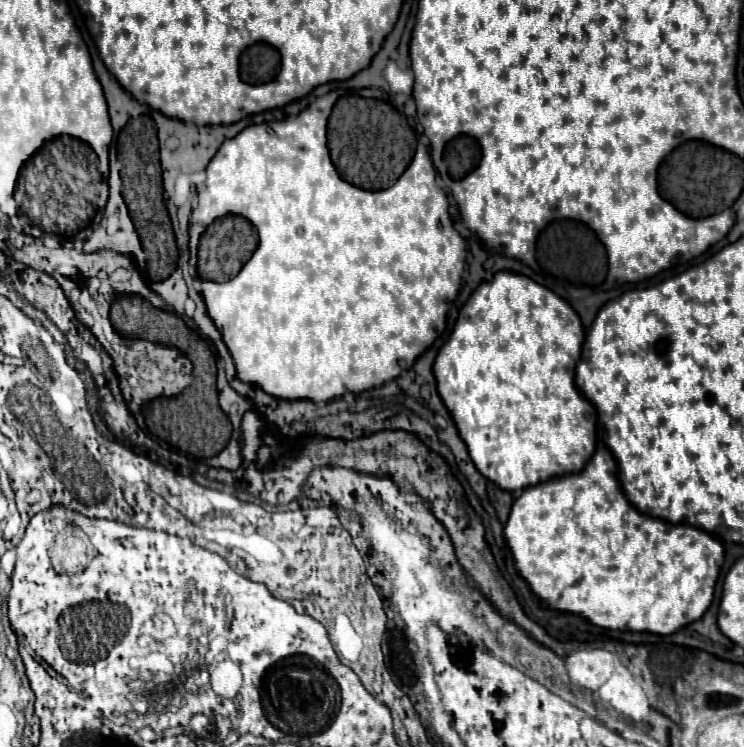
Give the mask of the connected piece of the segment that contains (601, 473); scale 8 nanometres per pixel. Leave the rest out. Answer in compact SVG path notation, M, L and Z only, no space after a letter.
M607 447L597 449L597 453L591 457L591 461L585 465L583 471L579 473L571 473L571 475L563 475L563 477L555 477L549 479L545 483L539 483L535 487L529 487L523 491L523 495L513 503L509 521L505 525L505 539L513 551L515 557L515 565L517 571L521 573L521 577L531 585L531 589L549 603L549 607L559 609L559 611L571 611L577 613L581 617L585 617L587 621L591 621L593 625L605 627L605 629L619 629L619 631L649 631L649 633L657 633L657 635L671 635L679 629L683 629L685 625L697 621L703 617L703 613L709 609L711 601L713 601L713 593L715 593L715 581L719 577L721 565L725 561L725 549L721 541L715 541L715 537L711 537L707 531L693 527L693 525L673 525L669 521L657 519L657 517L647 517L645 513L639 513L623 495L623 489L619 485L619 467L617 461L613 457L613 453Z

